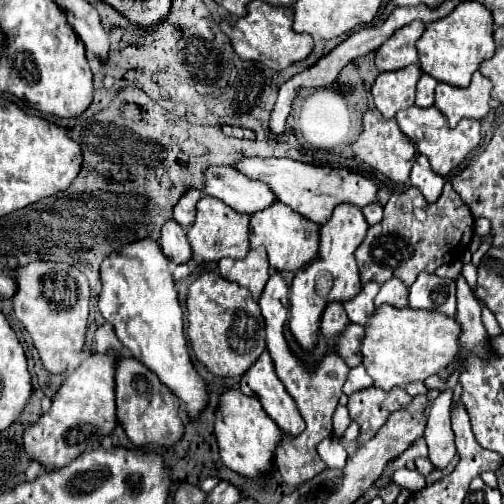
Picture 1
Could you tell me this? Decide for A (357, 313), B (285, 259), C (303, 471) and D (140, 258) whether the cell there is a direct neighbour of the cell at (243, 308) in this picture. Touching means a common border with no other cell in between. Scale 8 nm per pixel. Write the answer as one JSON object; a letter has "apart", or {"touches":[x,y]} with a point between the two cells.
{"A":"apart","B":"apart","C":{"touches":[264,324]},"D":{"touches":[188,344]}}

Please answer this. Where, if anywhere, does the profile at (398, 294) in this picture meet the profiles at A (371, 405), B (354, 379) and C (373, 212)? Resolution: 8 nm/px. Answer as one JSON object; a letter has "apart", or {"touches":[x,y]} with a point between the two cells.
{"A":"apart","B":"apart","C":"apart"}

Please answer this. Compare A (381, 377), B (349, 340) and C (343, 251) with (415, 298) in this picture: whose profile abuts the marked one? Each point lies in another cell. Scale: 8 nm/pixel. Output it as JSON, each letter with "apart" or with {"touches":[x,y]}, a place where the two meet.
{"A":{"touches":[431,309]},"B":"apart","C":"apart"}

